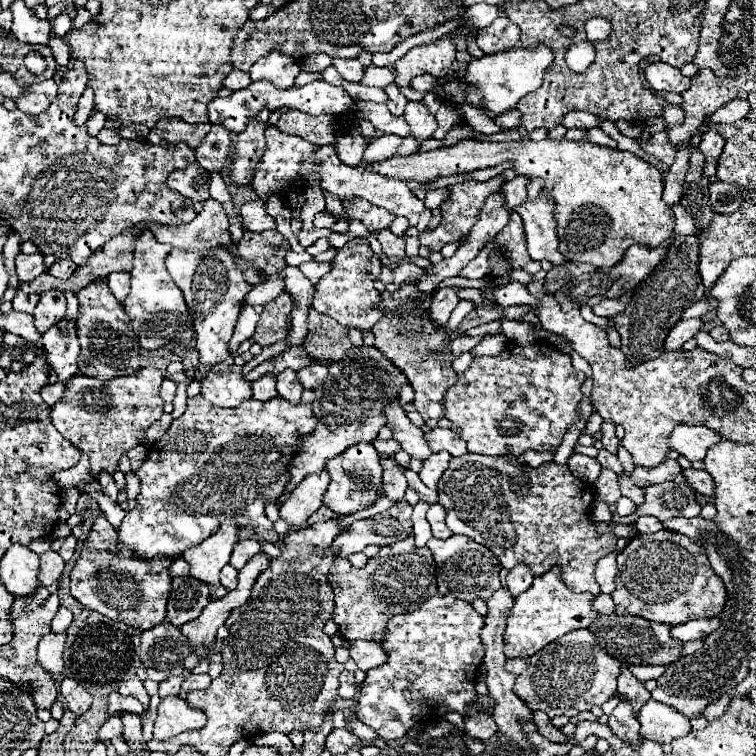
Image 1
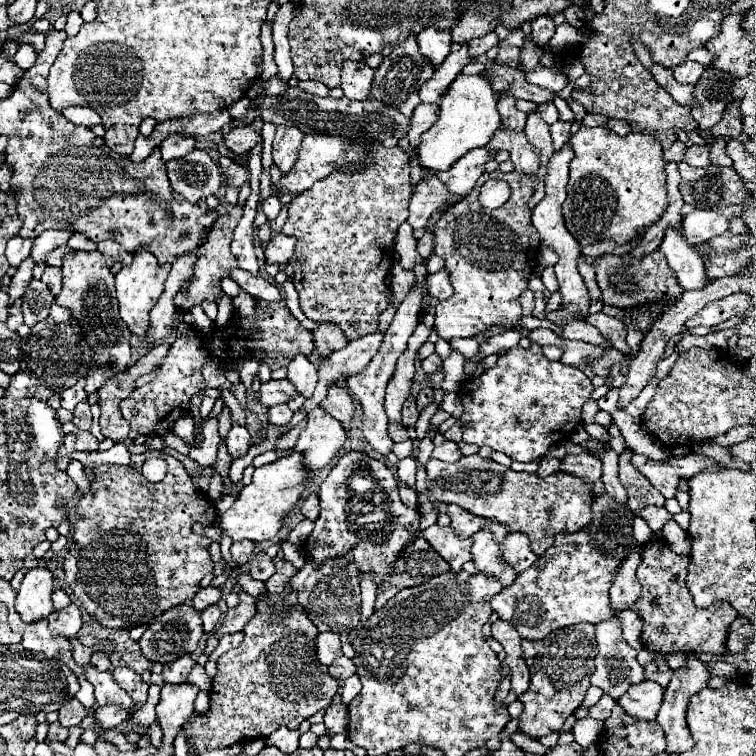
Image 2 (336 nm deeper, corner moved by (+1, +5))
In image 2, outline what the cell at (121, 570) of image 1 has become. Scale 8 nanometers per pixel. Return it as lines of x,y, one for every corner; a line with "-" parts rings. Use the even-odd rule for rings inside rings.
164,451
132,455
130,465
96,465
90,491
78,501
76,513
78,519
72,525
72,547
64,557
66,583
78,603
84,605
98,623
104,623
104,627
132,629
146,625
166,609
192,599
200,589
200,581
212,573
212,559
208,553
212,541
206,535
194,533
192,525
214,525
218,519
216,507
204,491
194,487
184,465
-
150,457
160,457
168,463
168,473
160,483
148,483
140,473
144,461

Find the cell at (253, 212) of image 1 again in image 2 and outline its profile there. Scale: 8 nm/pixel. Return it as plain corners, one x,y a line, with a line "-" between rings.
276,235
270,239
270,243
266,245
266,263
272,263
272,265
282,265
282,263
288,263
292,253
294,253
294,243
296,239
292,237
286,237
286,235

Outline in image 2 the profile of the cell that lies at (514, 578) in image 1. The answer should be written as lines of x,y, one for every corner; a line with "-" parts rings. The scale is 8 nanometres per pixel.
508,533
506,539
500,543
500,551
504,561
516,571
522,573
524,569
528,569
538,557
536,553
530,549
530,539
524,533

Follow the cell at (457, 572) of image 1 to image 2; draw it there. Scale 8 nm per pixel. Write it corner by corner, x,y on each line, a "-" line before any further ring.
432,525
422,531
422,537
450,563
452,571
460,571
466,561
472,559
470,547
472,547
472,537
460,539
452,527
440,527

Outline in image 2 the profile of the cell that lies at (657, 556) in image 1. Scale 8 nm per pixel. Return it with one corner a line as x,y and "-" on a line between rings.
658,539
658,541
650,541
644,545
644,553
642,553
642,563
638,565
638,581
642,585
642,597
636,603
636,613
642,617
644,621
644,629
642,629
642,645
648,651
654,653
712,653
712,655
726,655
726,635
728,635
728,627
730,623
738,617
736,611
732,611
734,607
728,603
714,603
708,609
700,609
694,605
692,595
686,587
686,569
688,569
688,557
682,557
678,553
674,553
666,541

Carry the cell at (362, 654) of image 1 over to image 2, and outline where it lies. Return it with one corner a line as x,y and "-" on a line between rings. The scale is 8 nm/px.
318,633
316,637
316,657
322,665
332,665
336,657
342,655
338,633

